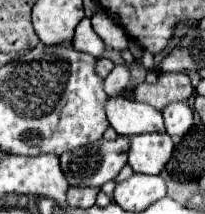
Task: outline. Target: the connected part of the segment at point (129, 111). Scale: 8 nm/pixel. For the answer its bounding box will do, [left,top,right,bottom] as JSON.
[105,96,165,136]

